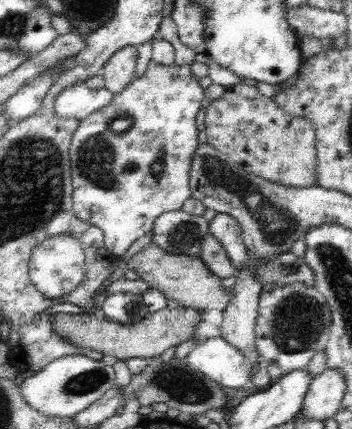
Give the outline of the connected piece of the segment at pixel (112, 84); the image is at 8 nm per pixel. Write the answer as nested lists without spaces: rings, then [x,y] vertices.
[[[128,46],[116,51],[103,66],[105,87],[112,96],[120,94],[134,80],[134,68],[136,66],[138,50],[134,46]]]

